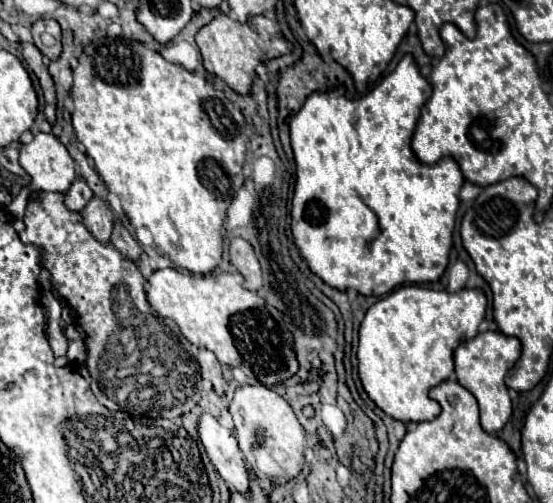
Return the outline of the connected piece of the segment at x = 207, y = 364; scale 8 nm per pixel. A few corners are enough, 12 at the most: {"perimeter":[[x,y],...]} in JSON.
{"perimeter":[[200,348],[202,378],[218,396],[226,392],[222,366],[210,350]]}

